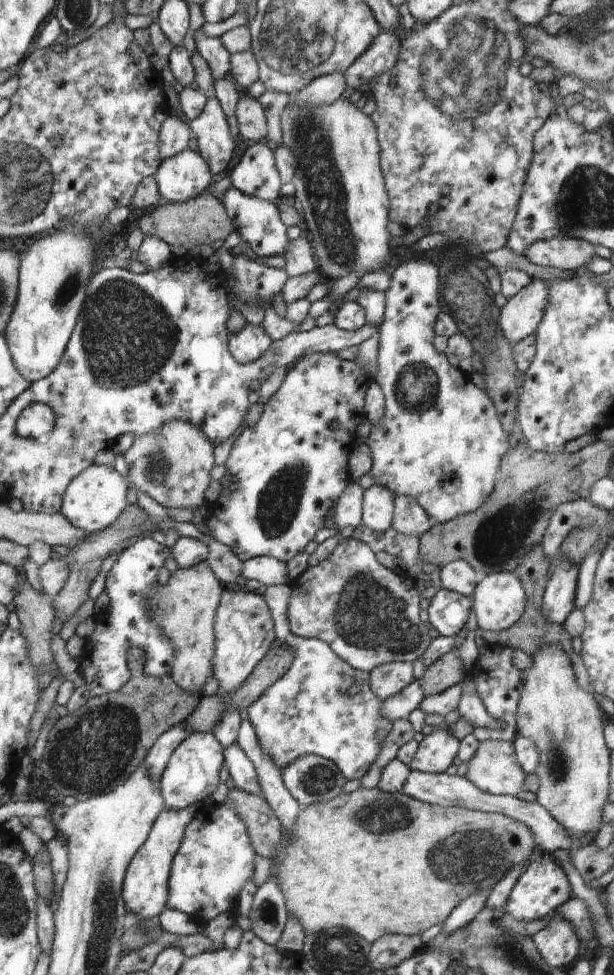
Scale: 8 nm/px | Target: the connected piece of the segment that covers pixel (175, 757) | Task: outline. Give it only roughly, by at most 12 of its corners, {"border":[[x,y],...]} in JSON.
{"border":[[211,732],[192,733],[161,774],[165,809],[211,796],[224,764]]}

